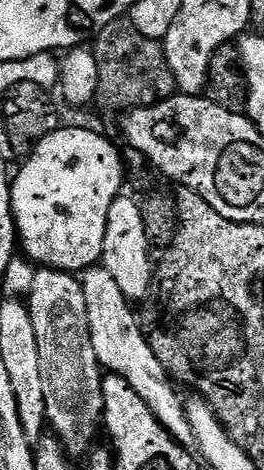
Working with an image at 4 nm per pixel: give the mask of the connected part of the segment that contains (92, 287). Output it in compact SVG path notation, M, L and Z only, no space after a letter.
M103 264L88 267L79 275L80 287L86 296L86 316L90 324L90 340L94 344L94 352L98 356L101 367L108 374L117 374L146 400L150 412L163 426L168 433L180 443L188 448L193 445L192 429L188 423L188 412L185 403L180 402L176 395L177 387L170 377L164 365L154 356L152 345L148 343L148 335L142 329L140 322L136 319L136 314L132 311L133 303L118 288L118 283L114 281L114 276L106 272Z

